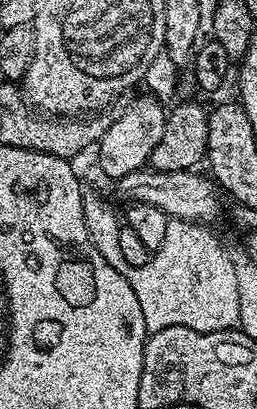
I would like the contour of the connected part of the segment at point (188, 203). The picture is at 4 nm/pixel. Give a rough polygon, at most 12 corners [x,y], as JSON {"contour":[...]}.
{"contour":[[141,169],[115,180],[125,204],[215,224],[221,192],[207,174]]}

